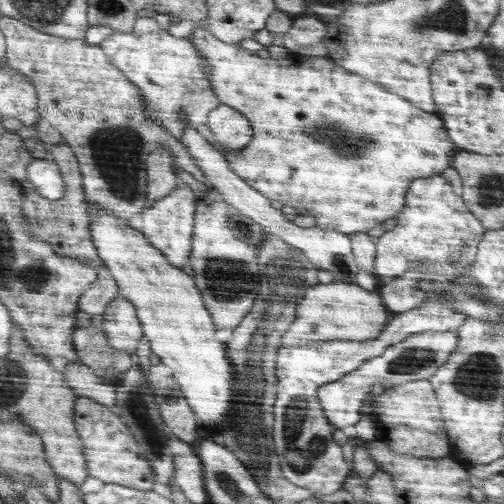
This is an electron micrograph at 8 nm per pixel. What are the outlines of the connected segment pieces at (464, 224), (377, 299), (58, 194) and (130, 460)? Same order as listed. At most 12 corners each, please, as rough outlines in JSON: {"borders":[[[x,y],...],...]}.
{"borders":[[[440,175],[374,239],[375,276],[457,279],[485,225]],[[356,282],[310,285],[282,347],[374,340],[393,312]],[[52,158],[33,159],[27,184],[48,200],[64,196],[61,169]],[[78,397],[88,474],[152,490],[154,474],[129,427]]]}

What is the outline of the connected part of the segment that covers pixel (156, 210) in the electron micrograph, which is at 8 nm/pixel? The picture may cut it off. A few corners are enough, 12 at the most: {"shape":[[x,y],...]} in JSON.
{"shape":[[178,186],[139,220],[174,266],[192,252],[197,198]]}

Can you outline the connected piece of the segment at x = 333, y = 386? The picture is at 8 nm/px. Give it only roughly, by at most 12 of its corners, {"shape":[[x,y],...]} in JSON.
{"shape":[[456,331],[390,345],[322,386],[335,429],[355,425],[374,382],[429,379],[452,356]]}

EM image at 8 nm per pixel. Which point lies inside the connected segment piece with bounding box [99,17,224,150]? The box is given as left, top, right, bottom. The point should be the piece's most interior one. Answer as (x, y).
(173, 76)

